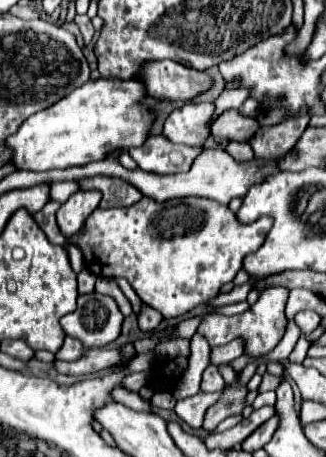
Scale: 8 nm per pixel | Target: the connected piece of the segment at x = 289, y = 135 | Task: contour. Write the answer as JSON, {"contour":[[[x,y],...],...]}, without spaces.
{"contour":[[[303,115],[299,119],[289,119],[287,123],[275,125],[275,127],[259,127],[259,131],[251,137],[254,157],[274,159],[283,155],[283,151],[289,151],[301,139],[303,131],[309,125],[309,115]]]}

